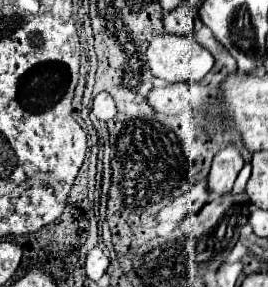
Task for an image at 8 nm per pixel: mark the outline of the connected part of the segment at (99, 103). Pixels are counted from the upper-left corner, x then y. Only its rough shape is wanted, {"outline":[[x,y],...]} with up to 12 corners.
{"outline":[[109,93],[93,99],[93,113],[101,121],[115,117],[117,107]]}

